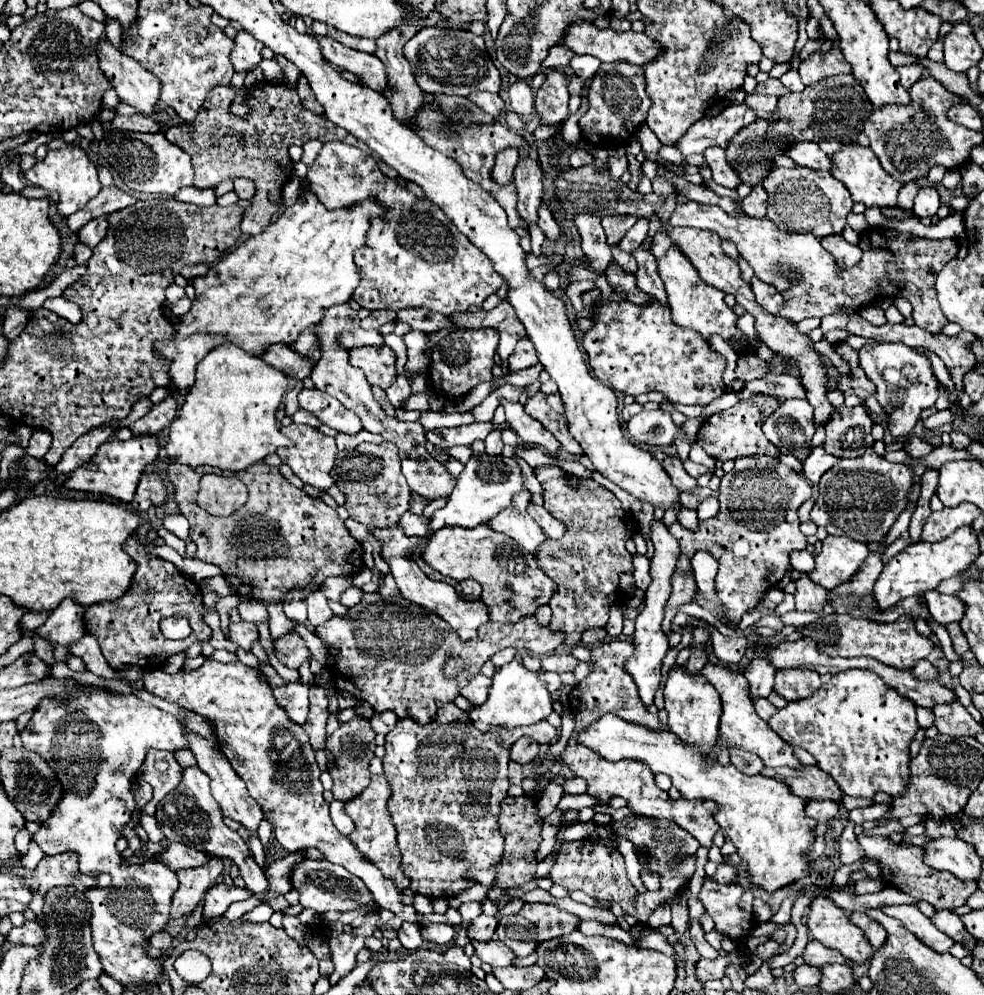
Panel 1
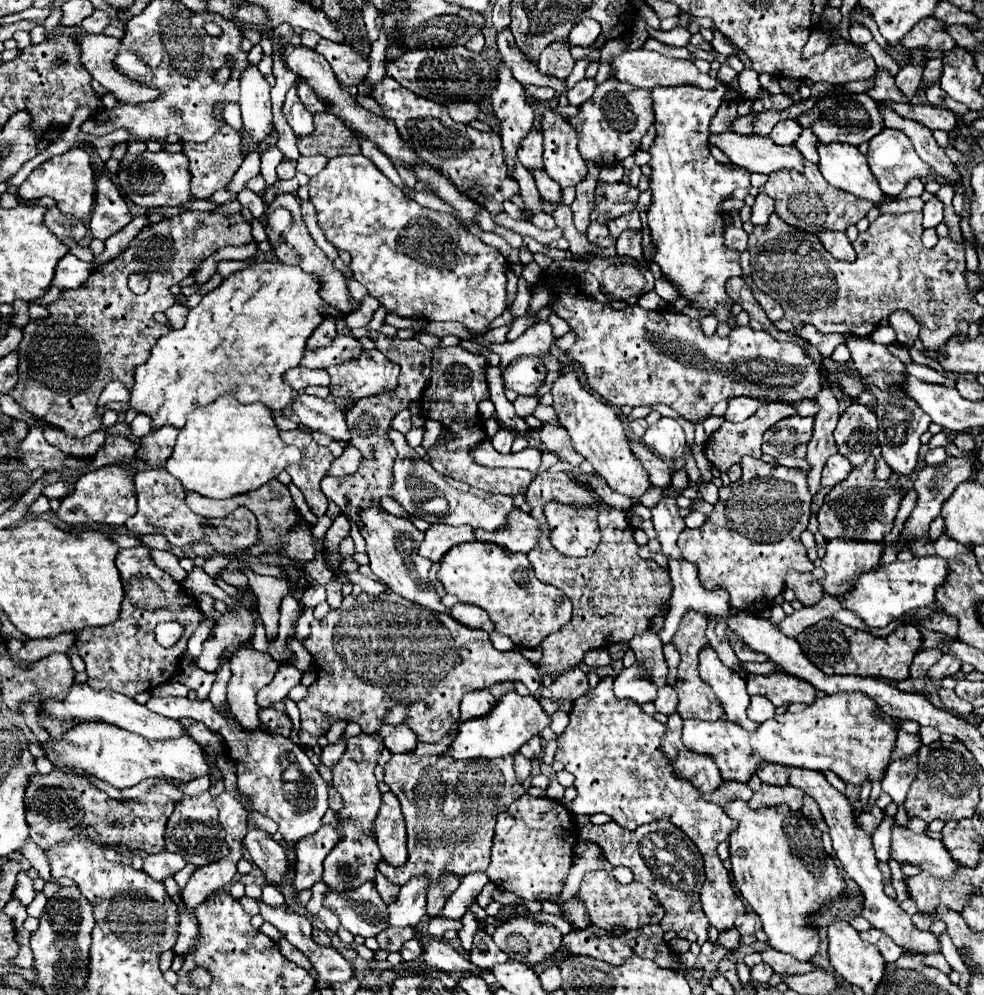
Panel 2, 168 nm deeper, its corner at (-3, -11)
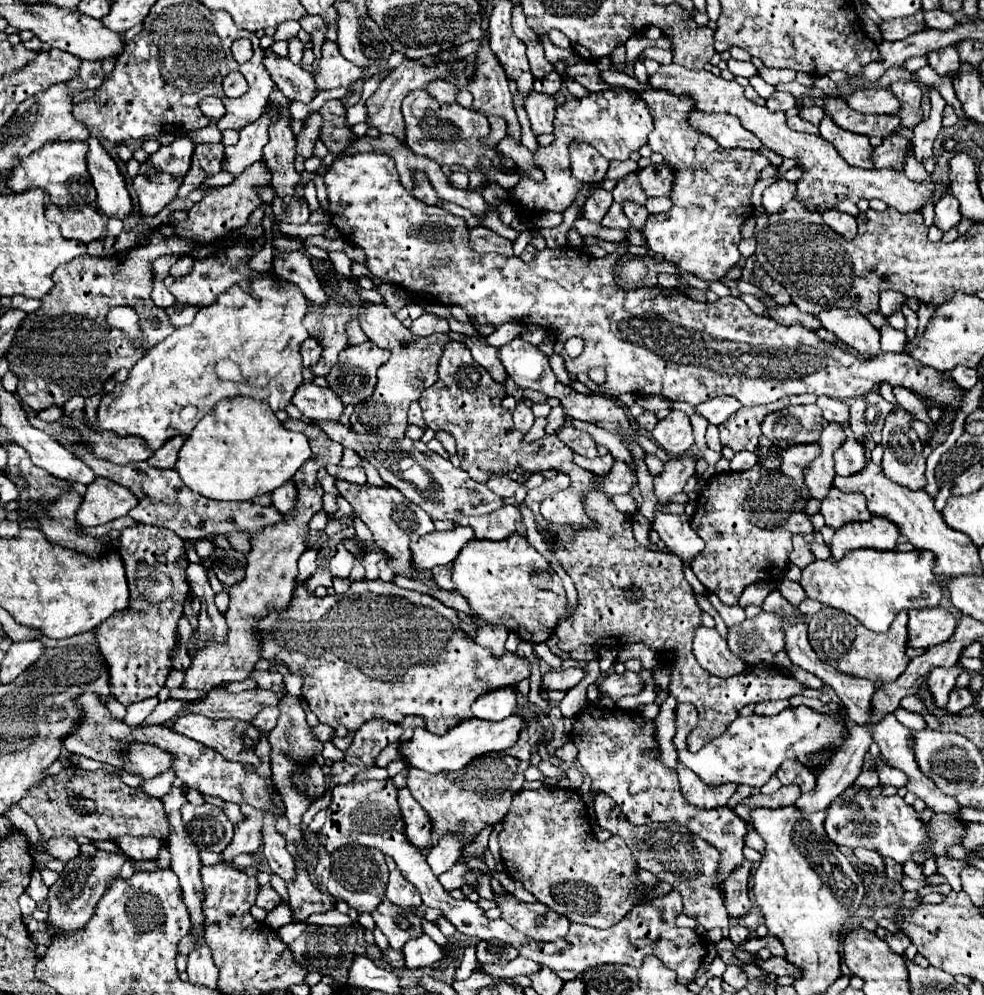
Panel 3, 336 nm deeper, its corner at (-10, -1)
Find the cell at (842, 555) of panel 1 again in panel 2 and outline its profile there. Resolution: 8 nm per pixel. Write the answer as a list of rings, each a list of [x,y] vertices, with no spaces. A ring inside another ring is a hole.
[[[846,538],[830,540],[822,558],[822,568],[826,570],[822,590],[826,594],[844,592],[854,576],[858,576],[862,570],[872,570],[878,566],[880,556],[882,544],[878,542],[860,542]]]

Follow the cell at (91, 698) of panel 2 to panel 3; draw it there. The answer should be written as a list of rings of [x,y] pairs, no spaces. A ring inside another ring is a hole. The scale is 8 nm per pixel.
[[[179,714],[171,724],[173,732],[179,732],[187,738],[193,738],[231,762],[249,762],[259,764],[259,758],[253,752],[243,750],[243,734],[247,732],[253,740],[259,738],[259,732],[253,724],[243,720],[211,720],[203,714]]]

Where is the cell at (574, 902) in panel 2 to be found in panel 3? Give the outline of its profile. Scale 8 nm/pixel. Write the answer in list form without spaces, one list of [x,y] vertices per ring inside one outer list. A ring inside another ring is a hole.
[[[559,786],[521,790],[513,796],[499,836],[507,874],[521,882],[541,904],[567,916],[571,922],[607,928],[619,922],[635,904],[637,862],[627,844],[611,836],[607,842],[593,838],[581,794]]]

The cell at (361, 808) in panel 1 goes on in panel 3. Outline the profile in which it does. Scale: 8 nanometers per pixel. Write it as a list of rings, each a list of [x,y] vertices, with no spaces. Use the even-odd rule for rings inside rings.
[[[407,788],[399,790],[397,802],[399,802],[399,808],[401,808],[403,822],[405,822],[405,836],[407,836],[407,840],[419,850],[431,846],[431,840],[429,840],[431,822],[427,822],[425,810],[415,802],[415,798],[411,796],[411,792]]]

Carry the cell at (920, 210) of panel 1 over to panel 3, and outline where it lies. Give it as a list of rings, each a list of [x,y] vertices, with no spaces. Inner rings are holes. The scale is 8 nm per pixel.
[[[947,192],[935,204],[935,226],[939,226],[943,232],[947,232],[949,228],[957,226],[959,220],[961,220],[959,202],[955,200],[955,196],[951,192]]]

